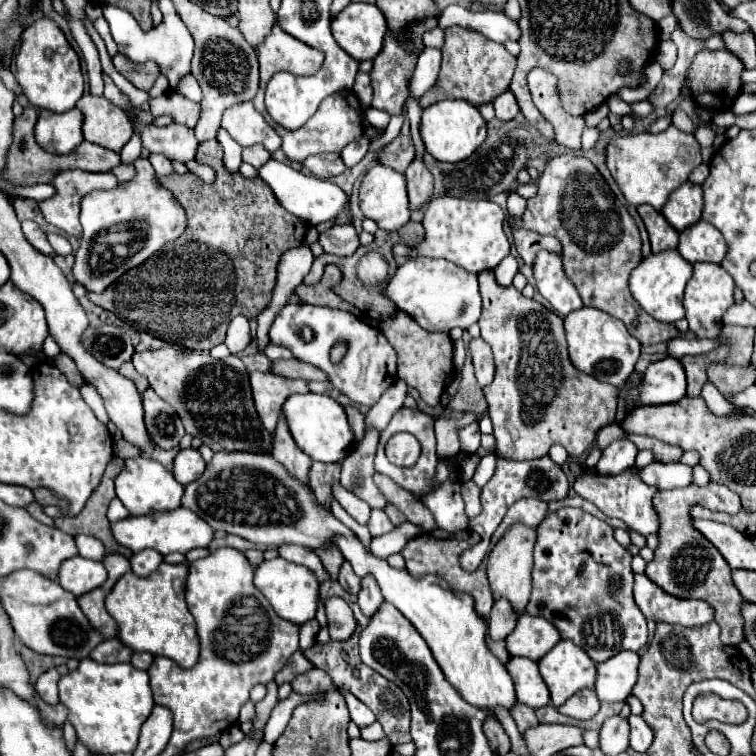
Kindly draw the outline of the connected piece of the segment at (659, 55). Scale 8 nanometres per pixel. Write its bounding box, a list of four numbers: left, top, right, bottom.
[656,41,676,71]

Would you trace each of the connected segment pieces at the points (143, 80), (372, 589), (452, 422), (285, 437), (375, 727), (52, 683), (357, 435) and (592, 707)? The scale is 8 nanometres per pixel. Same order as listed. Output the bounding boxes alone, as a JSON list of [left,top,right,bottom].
[[113,53,160,89],[358,575,384,617],[436,413,476,459],[272,419,312,485],[360,721,384,741],[36,669,60,705],[346,407,364,447],[558,689,600,719]]

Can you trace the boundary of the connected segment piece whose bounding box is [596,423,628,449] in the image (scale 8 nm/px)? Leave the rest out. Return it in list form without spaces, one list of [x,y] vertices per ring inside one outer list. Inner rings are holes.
[[[612,423],[612,425],[606,425],[606,427],[602,427],[600,431],[598,431],[598,447],[608,447],[610,443],[614,443],[614,441],[618,441],[618,439],[628,439],[628,435],[620,429],[620,425],[618,423]]]

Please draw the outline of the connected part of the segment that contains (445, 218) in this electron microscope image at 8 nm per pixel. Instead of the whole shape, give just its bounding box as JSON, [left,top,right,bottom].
[410,197,509,273]

